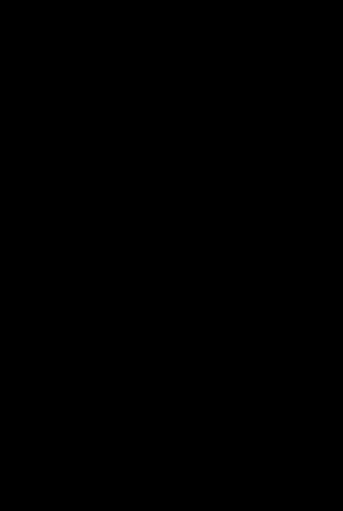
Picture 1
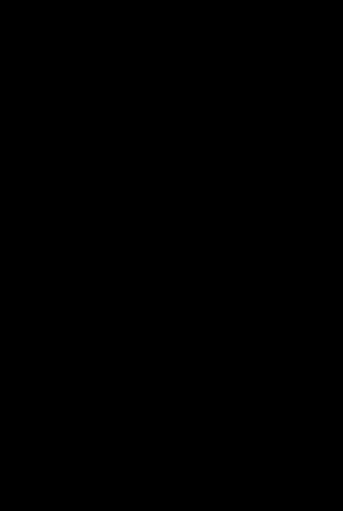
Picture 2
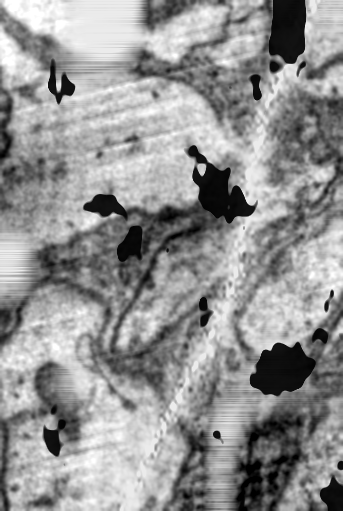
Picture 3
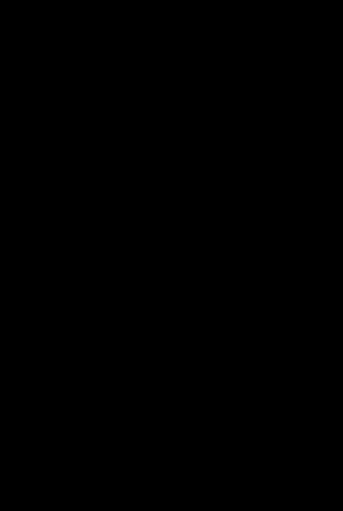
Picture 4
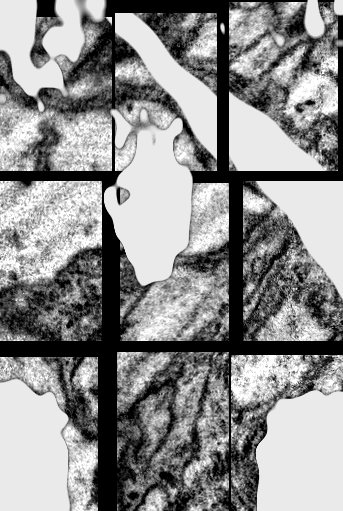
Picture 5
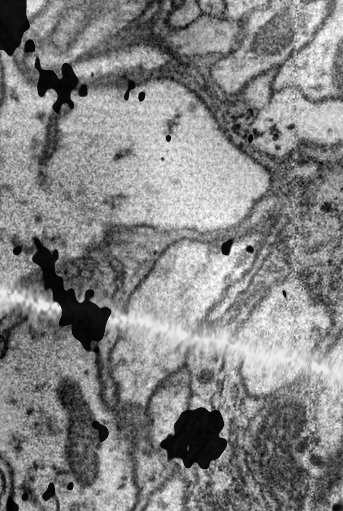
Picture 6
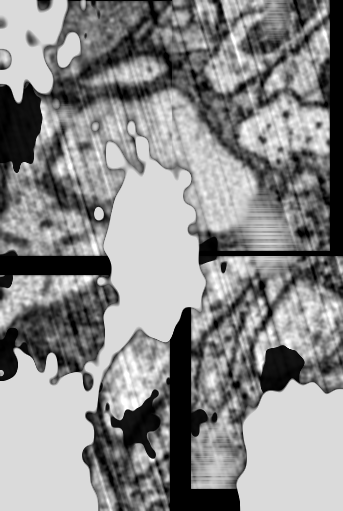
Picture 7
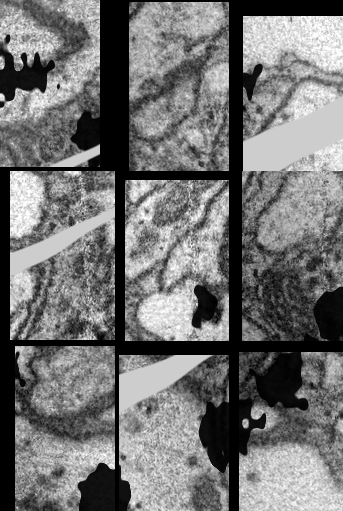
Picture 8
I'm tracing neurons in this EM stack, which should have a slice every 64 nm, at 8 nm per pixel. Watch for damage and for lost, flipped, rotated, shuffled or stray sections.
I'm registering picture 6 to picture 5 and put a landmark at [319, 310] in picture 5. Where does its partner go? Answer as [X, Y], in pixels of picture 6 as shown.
[324, 275]

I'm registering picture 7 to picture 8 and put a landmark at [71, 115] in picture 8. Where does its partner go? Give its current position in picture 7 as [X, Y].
[87, 313]

